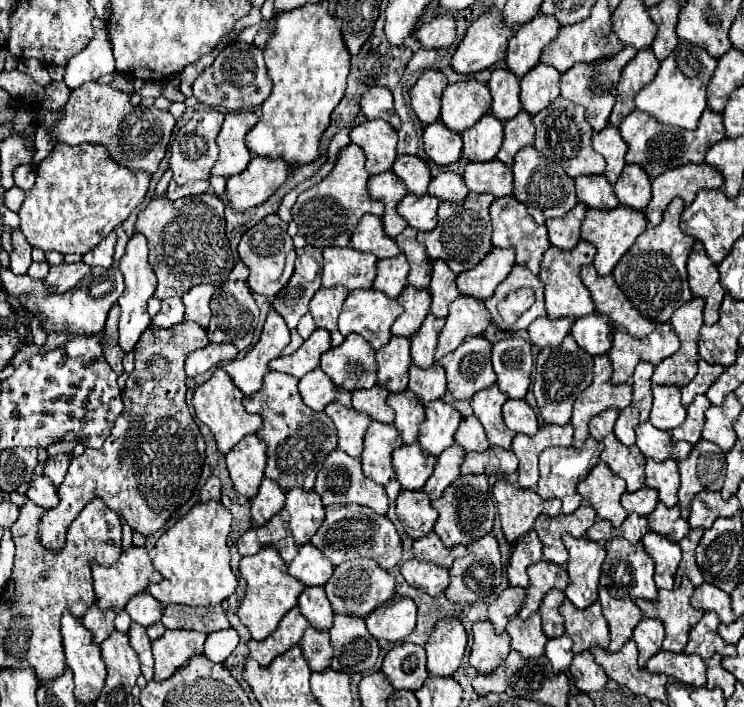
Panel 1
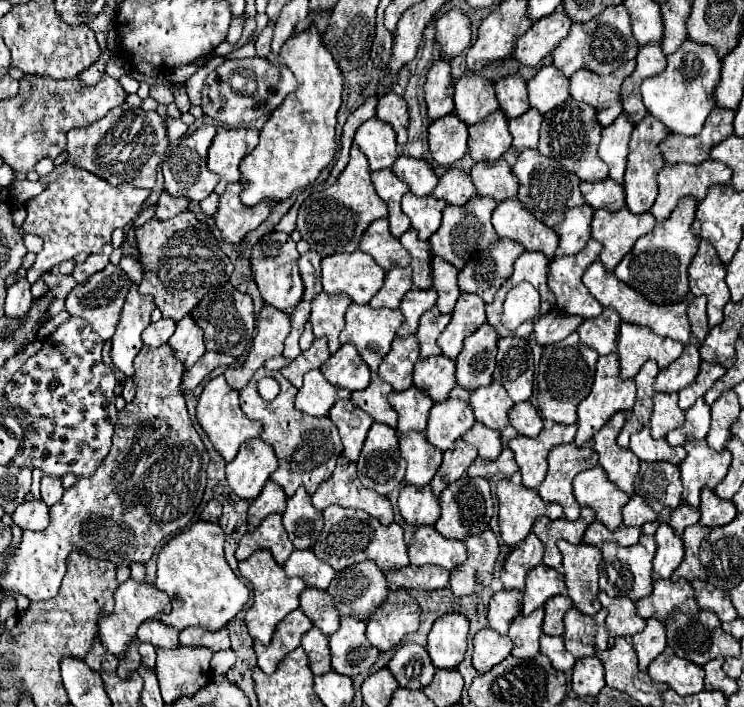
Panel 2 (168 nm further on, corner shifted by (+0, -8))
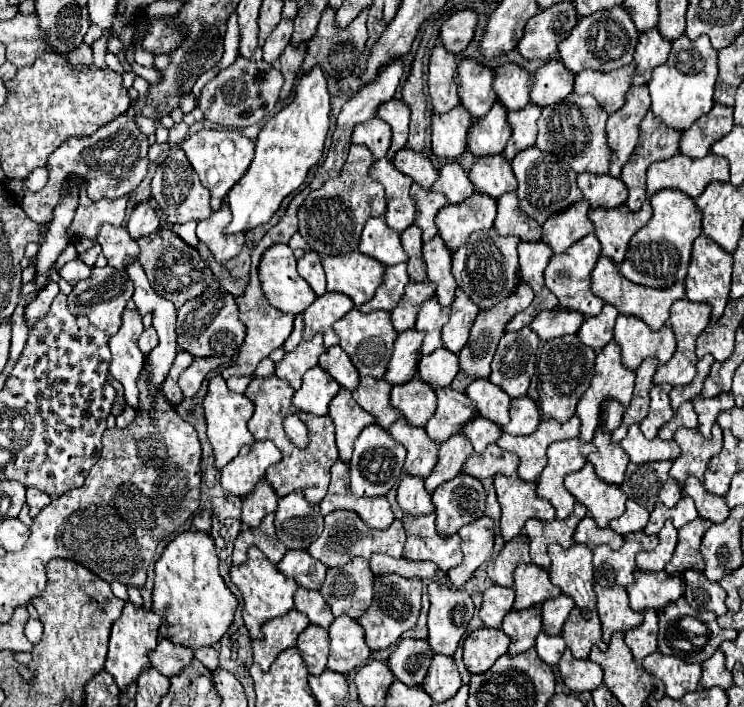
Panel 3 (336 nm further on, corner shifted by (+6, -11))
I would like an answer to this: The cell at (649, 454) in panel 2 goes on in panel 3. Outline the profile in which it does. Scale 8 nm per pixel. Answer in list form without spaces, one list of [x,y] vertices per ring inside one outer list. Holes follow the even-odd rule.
[[[634,425],[628,429],[628,437],[620,443],[622,449],[628,453],[630,461],[634,463],[648,463],[648,461],[672,461],[680,455],[676,441],[662,441],[660,437],[648,441],[640,427]]]

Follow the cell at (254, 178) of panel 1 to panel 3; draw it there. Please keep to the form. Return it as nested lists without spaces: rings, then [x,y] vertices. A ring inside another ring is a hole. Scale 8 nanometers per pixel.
[[[222,203],[218,211],[212,211],[212,215],[198,223],[196,235],[198,239],[214,253],[218,263],[226,263],[228,259],[236,257],[244,245],[244,235],[226,235],[224,229],[230,223],[230,207],[228,203]]]

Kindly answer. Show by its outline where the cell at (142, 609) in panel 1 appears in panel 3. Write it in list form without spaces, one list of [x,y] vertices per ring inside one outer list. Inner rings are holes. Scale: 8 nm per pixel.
[[[158,639],[158,647],[150,651],[150,663],[162,675],[176,675],[192,661],[192,651],[186,647],[174,647],[168,639]]]

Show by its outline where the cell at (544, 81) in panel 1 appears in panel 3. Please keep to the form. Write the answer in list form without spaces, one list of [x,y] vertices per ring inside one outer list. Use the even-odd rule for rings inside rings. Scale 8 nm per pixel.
[[[548,61],[534,71],[534,85],[530,91],[530,103],[538,107],[554,105],[568,93],[572,93],[574,75],[566,71],[560,61]]]

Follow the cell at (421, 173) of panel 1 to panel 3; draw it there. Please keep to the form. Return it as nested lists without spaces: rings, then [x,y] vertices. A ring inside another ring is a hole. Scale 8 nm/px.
[[[400,149],[394,155],[392,163],[400,173],[412,177],[414,183],[418,183],[422,189],[430,189],[438,177],[438,171],[432,167],[430,159],[422,153],[410,151],[410,149]]]

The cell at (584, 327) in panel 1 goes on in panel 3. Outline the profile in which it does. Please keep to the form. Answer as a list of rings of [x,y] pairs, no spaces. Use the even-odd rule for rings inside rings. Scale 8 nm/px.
[[[604,305],[600,315],[584,319],[578,331],[578,339],[584,345],[592,347],[596,353],[602,351],[602,347],[612,341],[612,329],[614,329],[616,317],[618,317],[618,309],[614,305]]]

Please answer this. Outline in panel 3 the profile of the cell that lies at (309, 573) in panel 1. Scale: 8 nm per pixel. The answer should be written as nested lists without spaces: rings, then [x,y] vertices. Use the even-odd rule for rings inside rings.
[[[288,551],[278,563],[278,569],[296,579],[304,589],[320,589],[326,577],[326,565],[314,559],[308,551]]]

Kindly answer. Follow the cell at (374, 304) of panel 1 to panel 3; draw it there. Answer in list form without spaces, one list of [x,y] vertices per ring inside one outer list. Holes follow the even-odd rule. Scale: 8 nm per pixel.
[[[356,307],[348,311],[342,319],[334,323],[334,331],[340,337],[340,347],[348,353],[354,367],[362,377],[382,377],[386,371],[386,365],[392,355],[392,345],[398,333],[392,327],[392,319],[388,311],[374,311],[374,313],[360,313]]]

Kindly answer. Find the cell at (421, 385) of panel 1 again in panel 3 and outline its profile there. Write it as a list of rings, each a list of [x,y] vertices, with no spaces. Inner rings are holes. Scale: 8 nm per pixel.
[[[440,347],[432,355],[426,355],[418,363],[418,377],[432,389],[442,389],[452,383],[458,373],[458,355]]]

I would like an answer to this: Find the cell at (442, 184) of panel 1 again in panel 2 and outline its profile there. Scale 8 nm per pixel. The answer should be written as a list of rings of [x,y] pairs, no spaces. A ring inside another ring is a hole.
[[[448,168],[444,176],[440,176],[438,180],[438,186],[434,188],[434,194],[436,198],[442,198],[446,200],[448,204],[454,204],[454,206],[462,206],[466,204],[472,196],[474,196],[474,184],[470,182],[470,176],[460,170],[460,168]]]

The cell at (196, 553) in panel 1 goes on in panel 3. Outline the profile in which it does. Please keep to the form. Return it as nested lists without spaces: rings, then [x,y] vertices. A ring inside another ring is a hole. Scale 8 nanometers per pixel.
[[[184,531],[168,543],[154,565],[152,609],[164,617],[160,635],[176,645],[204,647],[222,639],[238,607],[236,595],[228,589],[218,571],[214,539],[204,531]]]

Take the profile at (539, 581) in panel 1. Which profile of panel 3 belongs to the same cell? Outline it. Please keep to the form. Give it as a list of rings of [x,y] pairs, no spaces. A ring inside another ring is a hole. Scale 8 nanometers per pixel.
[[[530,563],[530,565],[518,565],[514,571],[514,591],[516,591],[516,601],[514,609],[526,609],[532,605],[540,605],[550,597],[558,597],[562,591],[550,581],[548,571]]]

